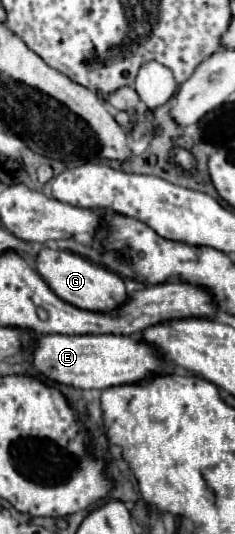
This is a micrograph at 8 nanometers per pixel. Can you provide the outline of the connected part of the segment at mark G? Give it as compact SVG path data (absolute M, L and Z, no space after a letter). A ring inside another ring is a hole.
M42 248L36 254L34 262L36 262L36 272L52 288L52 292L72 306L78 306L82 310L92 310L92 312L96 312L96 310L110 312L128 300L126 286L118 274L114 274L106 268L100 268L96 264L90 264L90 260L82 258L80 254L66 252L66 250Z

